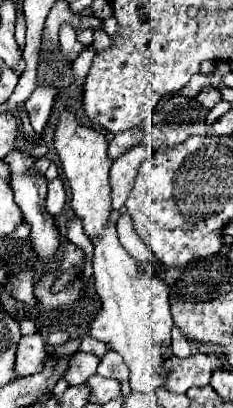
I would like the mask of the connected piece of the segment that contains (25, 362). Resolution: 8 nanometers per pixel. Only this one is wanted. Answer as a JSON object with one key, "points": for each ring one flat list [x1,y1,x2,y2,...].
{"points":[[40,333,24,335,16,353,16,373,20,377,34,375,44,369,46,359,48,359,48,351,44,337]]}

